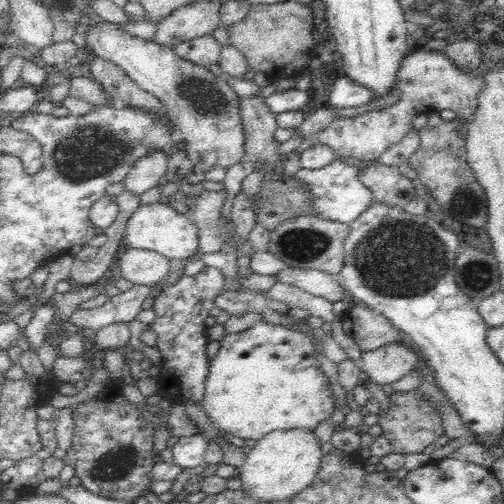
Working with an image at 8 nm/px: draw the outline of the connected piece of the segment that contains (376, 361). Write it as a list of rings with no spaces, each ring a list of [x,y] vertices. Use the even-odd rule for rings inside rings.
[[[390,343],[370,352],[362,352],[356,366],[363,378],[369,378],[384,388],[418,366],[418,353],[404,343]]]

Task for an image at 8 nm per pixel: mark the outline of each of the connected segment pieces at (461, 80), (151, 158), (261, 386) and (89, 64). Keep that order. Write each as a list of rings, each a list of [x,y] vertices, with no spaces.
[[[419,46],[405,55],[398,67],[395,80],[395,93],[399,93],[400,100],[395,105],[382,109],[362,113],[352,118],[336,118],[328,128],[322,132],[306,136],[296,150],[306,150],[316,143],[324,143],[336,156],[356,158],[362,162],[379,159],[392,144],[398,144],[413,128],[412,120],[418,114],[431,111],[452,110],[456,112],[459,122],[468,124],[476,112],[479,90],[483,85],[483,66],[478,70],[464,72],[457,67],[443,51],[424,51]]]
[[[162,149],[145,154],[133,164],[133,168],[123,181],[125,191],[140,196],[154,186],[162,184],[167,172],[167,164],[168,154]]]
[[[258,320],[251,328],[232,336],[223,336],[217,355],[208,366],[206,392],[201,405],[208,418],[226,434],[238,436],[242,440],[262,440],[268,432],[274,430],[292,430],[299,428],[314,432],[318,424],[332,418],[336,412],[336,398],[328,378],[320,369],[313,343],[305,332],[299,332],[294,323],[291,327],[278,325],[275,321]]]
[[[106,21],[102,24],[96,24],[95,22],[92,22],[92,24],[88,26],[89,31],[87,32],[87,41],[85,44],[87,55],[81,68],[90,78],[92,78],[92,80],[96,81],[102,86],[109,99],[120,98],[124,106],[145,108],[145,110],[149,110],[151,114],[165,118],[165,120],[169,122],[169,126],[174,125],[174,128],[172,128],[172,134],[177,135],[179,139],[184,141],[184,150],[186,150],[186,156],[188,157],[188,160],[190,160],[190,164],[192,164],[196,170],[206,173],[212,170],[212,168],[218,167],[224,169],[224,171],[227,171],[228,168],[232,168],[232,166],[236,166],[236,164],[240,164],[240,162],[245,160],[244,131],[240,120],[240,97],[238,97],[232,87],[228,85],[225,77],[215,76],[209,68],[201,67],[192,62],[188,62],[187,60],[180,58],[173,50],[168,50],[167,48],[160,46],[157,42],[152,42],[151,39],[146,40],[141,37],[133,37],[129,35],[126,31],[122,30],[122,25],[120,24],[114,24],[113,22]]]

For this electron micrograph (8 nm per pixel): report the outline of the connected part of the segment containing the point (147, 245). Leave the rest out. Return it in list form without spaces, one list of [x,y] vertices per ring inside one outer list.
[[[140,204],[137,212],[128,220],[126,229],[127,249],[153,251],[164,256],[168,261],[190,259],[199,248],[199,233],[196,226],[186,216],[174,211],[170,204]]]

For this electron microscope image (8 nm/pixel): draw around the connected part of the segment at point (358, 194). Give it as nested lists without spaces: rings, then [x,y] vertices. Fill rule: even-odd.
[[[334,159],[330,164],[318,169],[302,168],[295,180],[306,185],[313,200],[313,215],[318,218],[351,226],[375,202],[370,191],[361,180],[361,170],[356,165],[346,164],[342,159]]]

